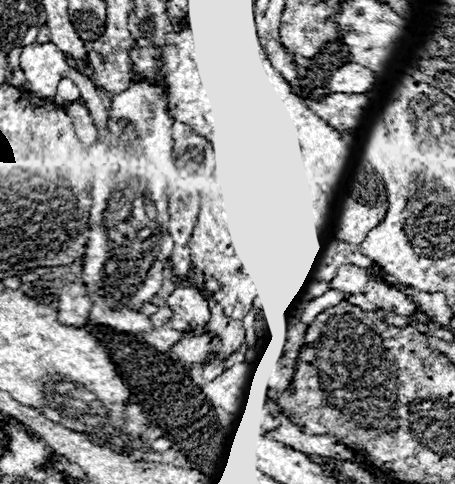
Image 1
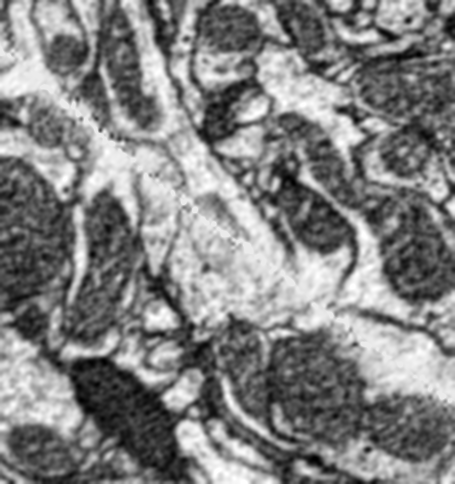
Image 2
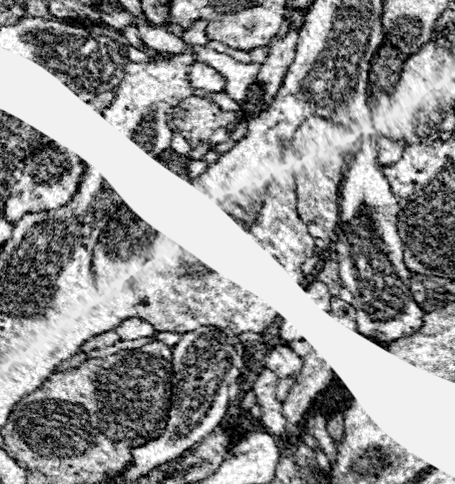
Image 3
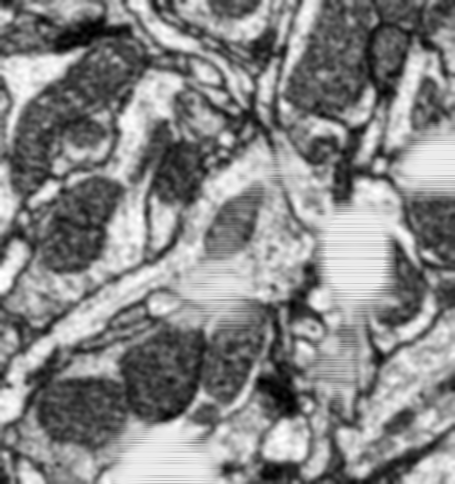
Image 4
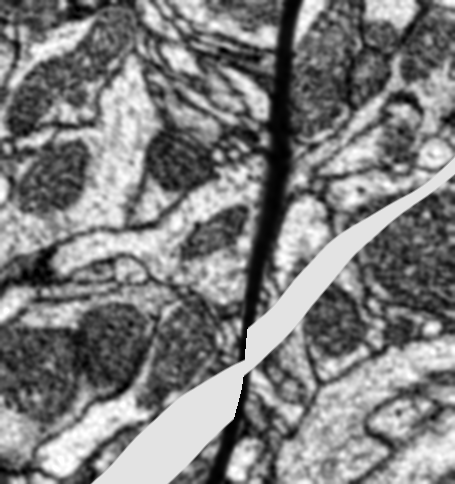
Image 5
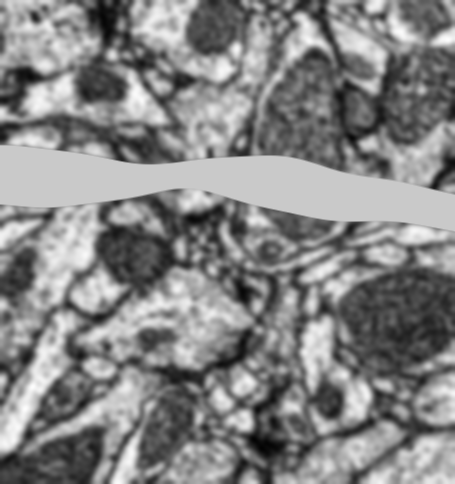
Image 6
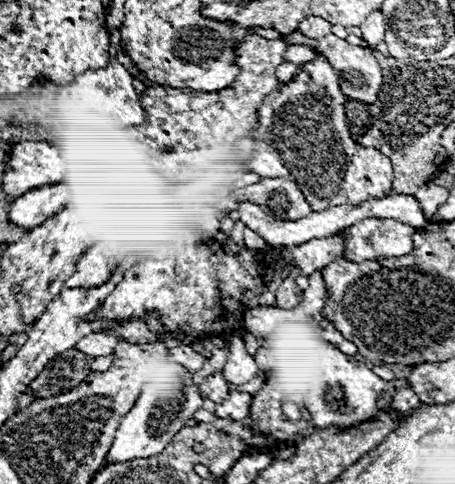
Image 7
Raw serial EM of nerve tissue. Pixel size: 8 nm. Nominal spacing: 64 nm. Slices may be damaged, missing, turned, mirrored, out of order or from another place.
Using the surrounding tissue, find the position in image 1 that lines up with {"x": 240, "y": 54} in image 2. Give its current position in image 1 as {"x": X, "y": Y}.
{"x": 333, "y": 16}

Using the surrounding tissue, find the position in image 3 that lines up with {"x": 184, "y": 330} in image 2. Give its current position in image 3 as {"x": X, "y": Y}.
{"x": 274, "y": 336}

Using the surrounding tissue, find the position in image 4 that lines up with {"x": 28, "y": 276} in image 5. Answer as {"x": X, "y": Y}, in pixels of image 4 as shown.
{"x": 67, "y": 332}

